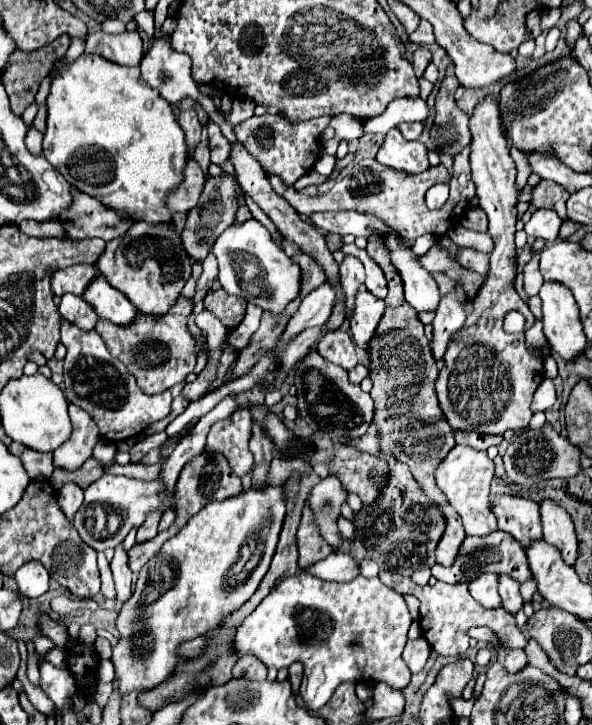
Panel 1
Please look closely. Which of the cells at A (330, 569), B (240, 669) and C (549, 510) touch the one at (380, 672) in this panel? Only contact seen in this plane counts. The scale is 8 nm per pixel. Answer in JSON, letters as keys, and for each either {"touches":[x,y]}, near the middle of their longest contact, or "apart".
{"A":{"touches":[330,580]},"B":{"touches":[255,656]},"C":"apart"}

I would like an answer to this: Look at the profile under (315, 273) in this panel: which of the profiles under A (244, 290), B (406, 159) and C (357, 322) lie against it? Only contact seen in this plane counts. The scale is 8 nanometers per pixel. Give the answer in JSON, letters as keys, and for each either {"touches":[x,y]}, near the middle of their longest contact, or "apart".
{"A":{"touches":[300,281]},"B":"apart","C":"apart"}

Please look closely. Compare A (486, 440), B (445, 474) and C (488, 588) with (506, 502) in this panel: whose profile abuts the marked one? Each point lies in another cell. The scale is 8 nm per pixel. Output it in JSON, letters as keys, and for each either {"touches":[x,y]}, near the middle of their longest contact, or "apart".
{"A":"apart","B":{"touches":[493,513]},"C":"apart"}

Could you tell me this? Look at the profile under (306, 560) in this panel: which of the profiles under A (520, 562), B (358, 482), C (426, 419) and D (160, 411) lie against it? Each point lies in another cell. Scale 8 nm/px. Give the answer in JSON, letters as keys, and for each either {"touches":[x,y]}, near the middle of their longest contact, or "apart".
{"A":"apart","B":"apart","C":"apart","D":"apart"}

